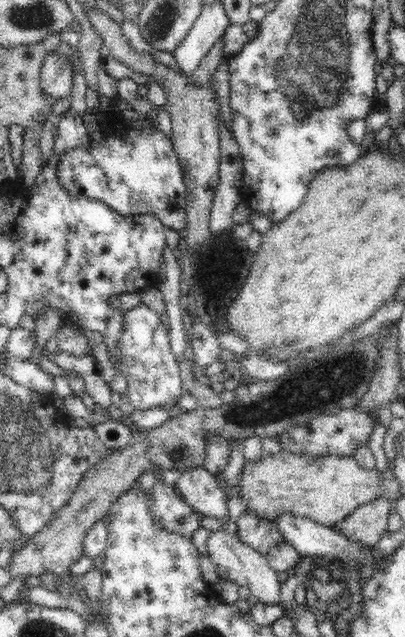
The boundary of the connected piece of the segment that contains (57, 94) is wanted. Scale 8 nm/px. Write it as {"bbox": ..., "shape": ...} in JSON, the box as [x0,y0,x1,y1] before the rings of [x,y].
{"bbox":[41,53,76,102],"shape":[[[49,53],[44,60],[41,72],[43,93],[56,102],[76,92],[74,89],[73,66],[67,58]]]}

